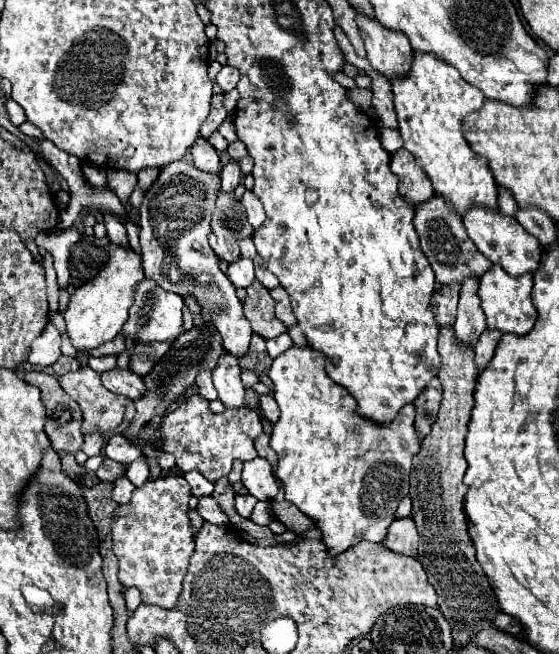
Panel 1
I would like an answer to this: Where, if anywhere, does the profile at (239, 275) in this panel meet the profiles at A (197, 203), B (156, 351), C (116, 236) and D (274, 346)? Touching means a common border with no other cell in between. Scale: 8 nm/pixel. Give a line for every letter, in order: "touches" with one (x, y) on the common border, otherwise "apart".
A: touches (230, 280)
B: apart
C: apart
D: apart

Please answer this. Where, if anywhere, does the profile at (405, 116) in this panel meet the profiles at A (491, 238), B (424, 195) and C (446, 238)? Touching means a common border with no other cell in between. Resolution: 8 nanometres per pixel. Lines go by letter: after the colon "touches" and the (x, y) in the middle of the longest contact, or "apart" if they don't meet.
A: touches (480, 206)
B: touches (421, 169)
C: touches (448, 205)

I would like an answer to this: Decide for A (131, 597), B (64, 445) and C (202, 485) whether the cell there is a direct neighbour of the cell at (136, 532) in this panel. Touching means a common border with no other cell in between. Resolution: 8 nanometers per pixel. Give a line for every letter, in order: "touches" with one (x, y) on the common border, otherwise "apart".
A: touches (138, 590)
B: apart
C: touches (188, 484)

